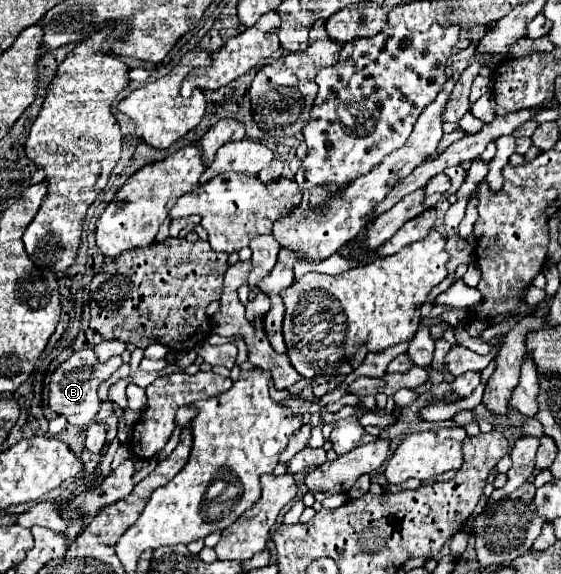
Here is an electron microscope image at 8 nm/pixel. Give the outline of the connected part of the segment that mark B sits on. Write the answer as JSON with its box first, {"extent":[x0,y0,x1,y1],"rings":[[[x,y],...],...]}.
{"extent":[49,349,121,425],"rings":[[[81,349],[77,353],[73,353],[51,377],[51,389],[49,389],[49,407],[57,413],[57,415],[63,415],[71,425],[89,425],[99,407],[101,407],[101,401],[97,397],[97,389],[99,385],[109,379],[119,367],[121,367],[121,357],[113,357],[111,361],[107,363],[101,363],[97,357],[95,357],[95,351],[93,349]]]}

